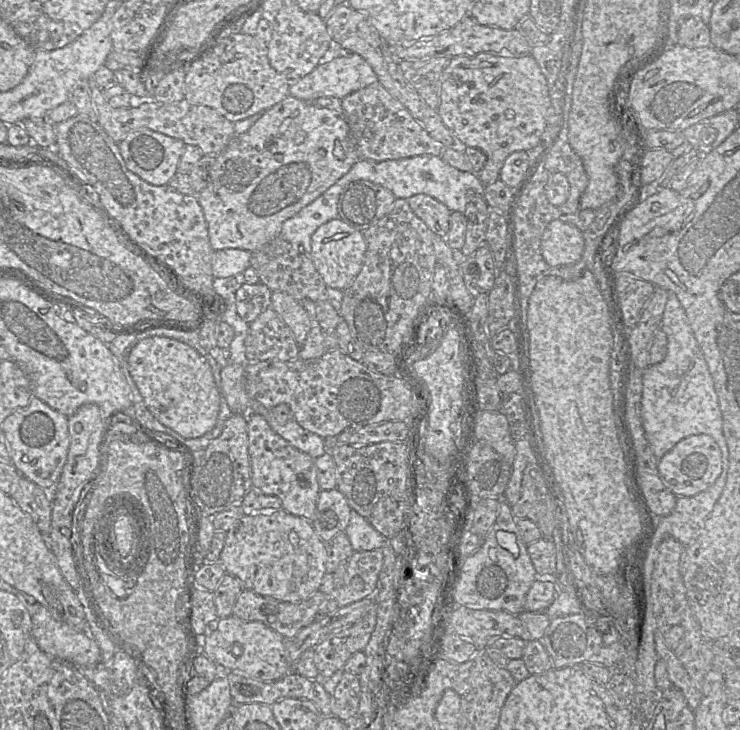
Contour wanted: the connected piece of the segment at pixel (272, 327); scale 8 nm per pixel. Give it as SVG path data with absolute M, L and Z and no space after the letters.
M271 307L249 323L245 338L248 362L262 360L291 361L299 358L300 347L292 331Z

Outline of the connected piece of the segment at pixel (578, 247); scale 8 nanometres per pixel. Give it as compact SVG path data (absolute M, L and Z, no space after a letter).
M562 220L551 221L541 238L541 253L550 267L571 266L578 263L585 249L582 232Z

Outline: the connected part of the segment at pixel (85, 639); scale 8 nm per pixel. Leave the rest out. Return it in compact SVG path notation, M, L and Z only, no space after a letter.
M40 603L31 607L31 637L46 654L74 666L96 665L101 651L86 631L77 631L56 620Z

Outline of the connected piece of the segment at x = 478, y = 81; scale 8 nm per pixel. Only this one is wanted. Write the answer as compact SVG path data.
M481 52L450 59L441 76L440 105L437 112L459 146L479 148L486 154L486 163L477 173L486 186L500 179L500 171L511 153L531 151L539 144L550 104L547 80L531 53L510 55Z

